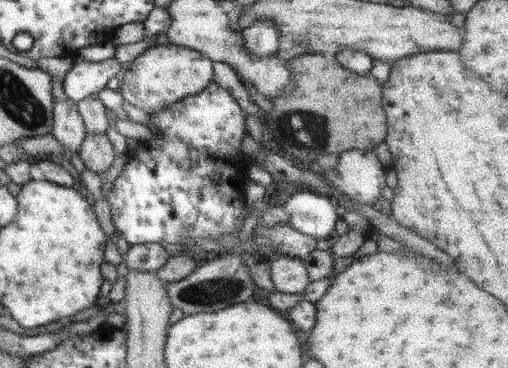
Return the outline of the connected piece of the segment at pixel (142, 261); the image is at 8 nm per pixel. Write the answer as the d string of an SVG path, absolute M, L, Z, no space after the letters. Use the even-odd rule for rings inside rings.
M146 243L129 245L121 260L127 270L155 272L165 263L168 256L169 254L158 243Z

